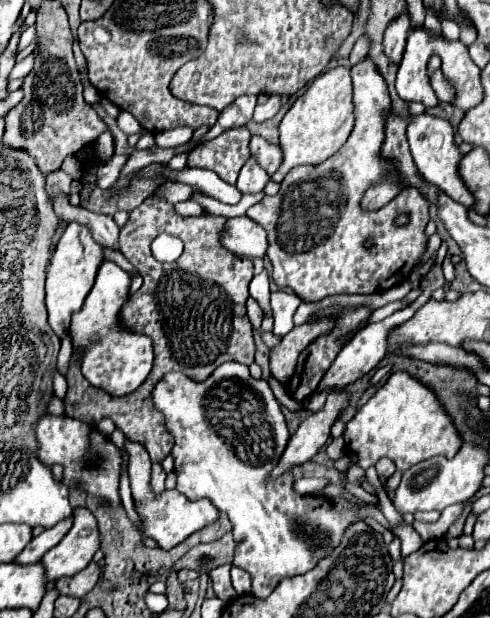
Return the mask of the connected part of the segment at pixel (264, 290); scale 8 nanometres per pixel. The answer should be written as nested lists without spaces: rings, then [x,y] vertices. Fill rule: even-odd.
[[[265,269],[252,278],[249,284],[249,294],[259,303],[265,316],[272,316],[270,308],[270,277]]]

